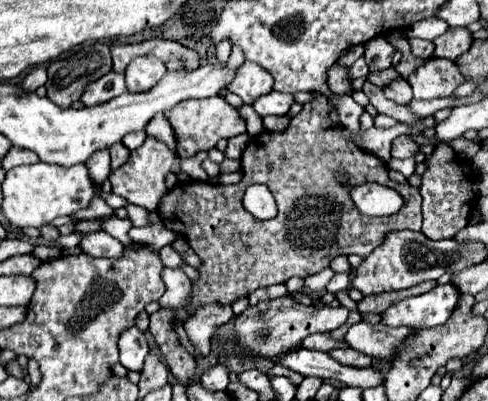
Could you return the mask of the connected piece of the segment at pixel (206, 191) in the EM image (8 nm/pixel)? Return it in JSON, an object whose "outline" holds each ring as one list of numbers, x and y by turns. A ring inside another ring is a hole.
{"outline":[[313,92,313,98,303,104,303,110,291,118,289,126,281,132,263,132,255,138,249,140,247,148,243,150,241,156,241,170,243,178,237,184,231,186,219,186,211,182,197,182,189,180,183,184,177,184,173,190,169,190,161,204,159,204,159,216,163,224,173,230,175,234,183,236,189,246,195,250,195,254,201,258,201,280,193,284,193,298,187,310,177,312,177,318,171,318,171,310,161,308,151,316,151,326,149,332,153,334,161,354,165,356,165,362,171,370,171,374,181,380,181,382,191,382,197,374,197,360,191,352,185,350,185,346,179,340,179,334,175,332,175,322,185,322,187,316,195,314,199,308,207,304,233,304,235,300,249,296,257,288,267,288,273,284,285,284,289,278,299,276,307,278,311,274,321,272,331,264,331,260,339,254,357,254,361,258,369,256,375,246,383,242,383,236,395,228,409,228,409,230,421,230,421,196,419,190,405,184,391,182,387,176,387,164,381,158,375,158,373,154,361,150,355,142,347,140,343,136,343,124,339,120,337,106,331,102,329,96,321,92],[339,172,341,176,347,176,347,182,339,182],[365,182,377,182,383,186,389,186,397,190,405,204,403,208,385,218,377,216,363,216,353,200,351,200,351,188,365,184],[251,184,265,184,277,202,277,216,271,220,257,220,253,214,249,214,243,208,243,192]]}

